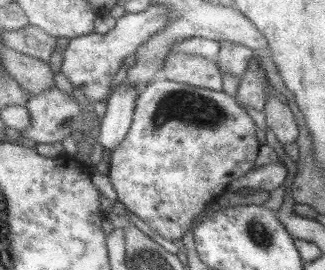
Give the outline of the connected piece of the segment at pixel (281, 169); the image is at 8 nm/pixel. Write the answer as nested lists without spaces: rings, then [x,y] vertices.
[[[283,161],[256,166],[248,170],[242,177],[232,180],[228,184],[227,190],[241,193],[243,190],[262,189],[272,193],[275,188],[279,188],[283,184],[286,176],[287,169]]]

